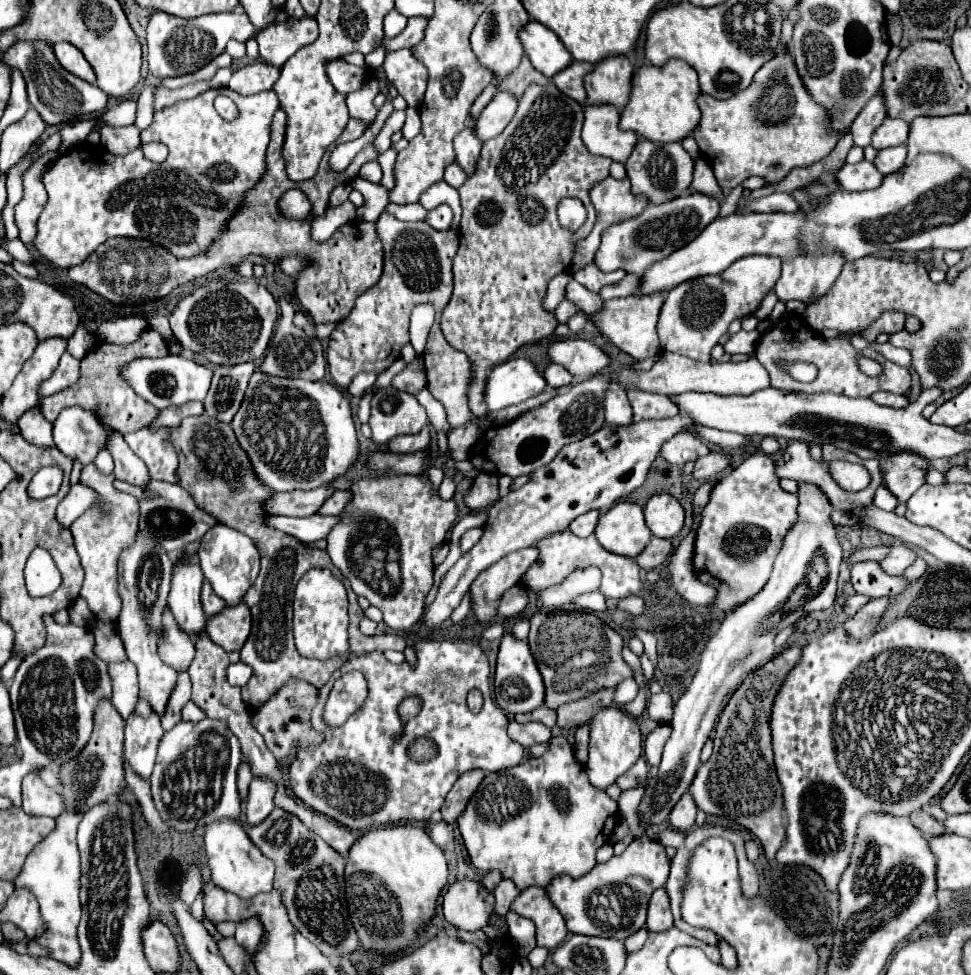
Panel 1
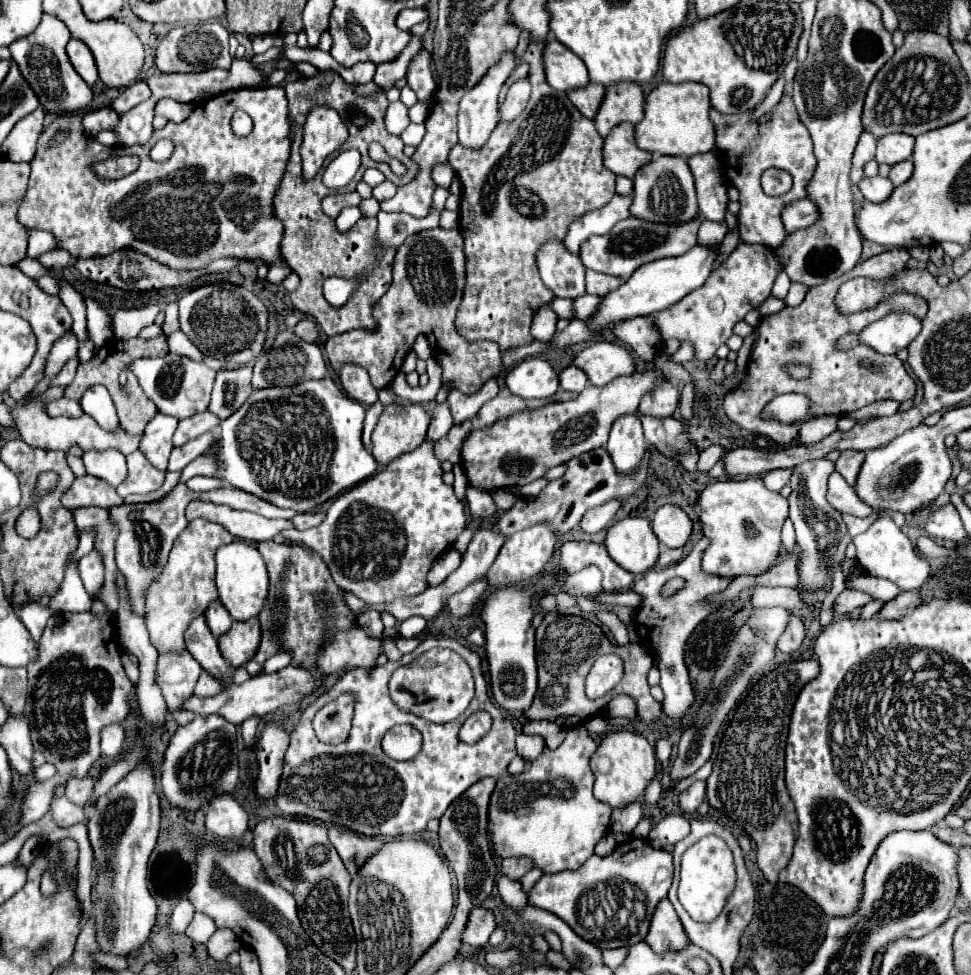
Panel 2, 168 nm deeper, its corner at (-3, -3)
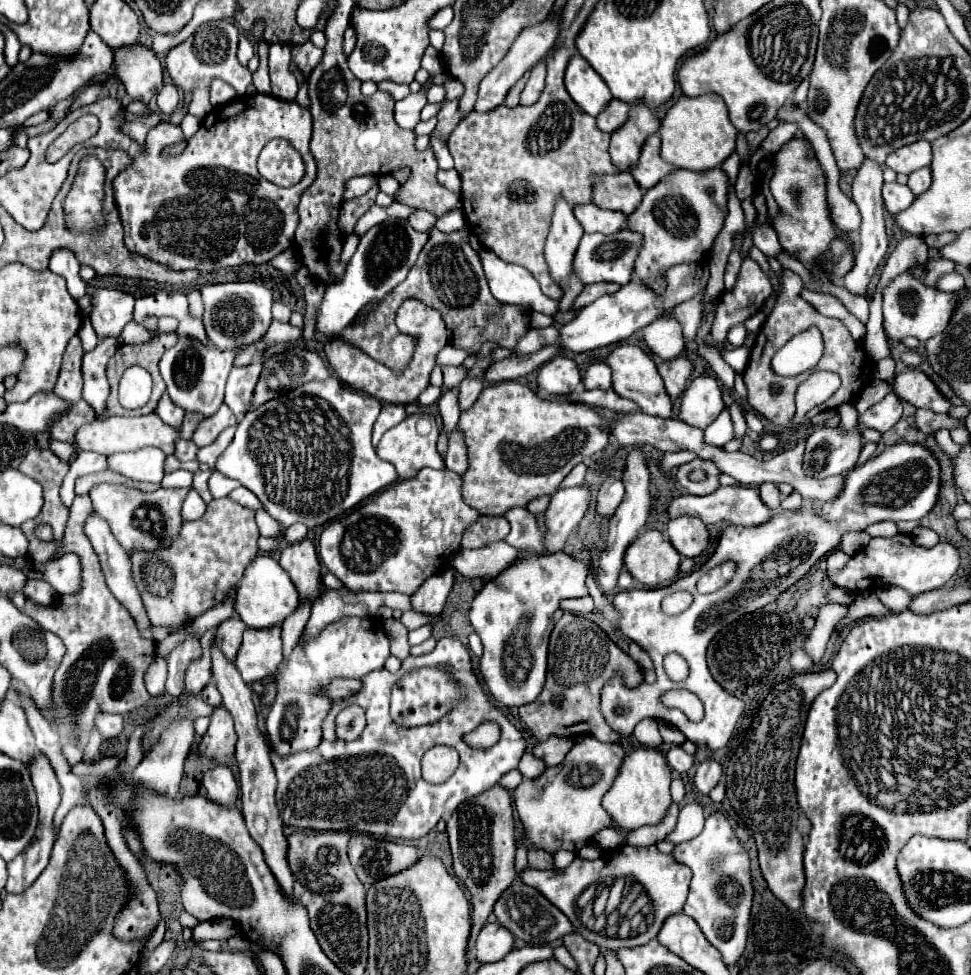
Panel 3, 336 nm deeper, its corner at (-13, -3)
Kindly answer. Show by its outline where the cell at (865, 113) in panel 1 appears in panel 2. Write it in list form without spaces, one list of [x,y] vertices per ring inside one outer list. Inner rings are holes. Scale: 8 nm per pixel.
[[[861,133],[855,155],[853,155],[853,169],[851,169],[851,191],[853,191],[853,199],[855,199],[855,209],[859,209],[863,205],[863,195],[859,195],[857,183],[859,179],[863,179],[863,167],[867,161],[871,161],[875,157],[875,139],[869,133]]]

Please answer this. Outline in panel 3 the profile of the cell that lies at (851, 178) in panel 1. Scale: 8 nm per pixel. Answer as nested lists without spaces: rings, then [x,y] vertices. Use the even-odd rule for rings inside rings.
[[[897,181],[883,185],[883,201],[885,201],[885,207],[889,213],[903,211],[905,207],[909,207],[913,203],[913,199],[915,199],[915,195],[909,191],[907,185],[901,185]]]

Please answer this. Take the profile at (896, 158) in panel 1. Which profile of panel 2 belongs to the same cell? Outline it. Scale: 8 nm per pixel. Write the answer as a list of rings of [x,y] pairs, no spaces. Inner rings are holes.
[[[903,161],[903,163],[897,163],[897,165],[891,167],[889,179],[893,181],[895,187],[899,187],[899,185],[907,183],[911,175],[913,175],[913,163],[911,163],[911,161]]]

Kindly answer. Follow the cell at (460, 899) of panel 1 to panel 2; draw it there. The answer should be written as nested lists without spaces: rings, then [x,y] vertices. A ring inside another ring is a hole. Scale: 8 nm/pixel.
[[[475,907],[473,913],[469,915],[469,921],[463,933],[463,941],[471,947],[483,947],[489,941],[489,935],[495,931],[495,927],[497,923],[495,923],[493,913],[481,907]]]

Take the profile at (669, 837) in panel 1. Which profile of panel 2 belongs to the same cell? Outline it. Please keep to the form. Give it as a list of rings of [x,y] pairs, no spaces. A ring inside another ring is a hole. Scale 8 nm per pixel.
[[[665,815],[651,831],[649,831],[649,843],[655,849],[663,849],[665,845],[675,845],[677,841],[685,839],[689,835],[689,819],[685,815]]]

